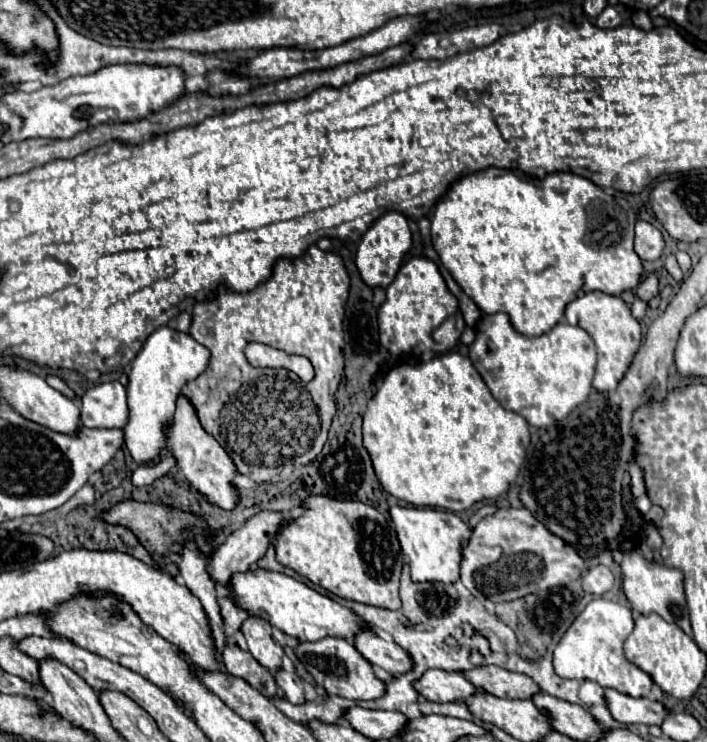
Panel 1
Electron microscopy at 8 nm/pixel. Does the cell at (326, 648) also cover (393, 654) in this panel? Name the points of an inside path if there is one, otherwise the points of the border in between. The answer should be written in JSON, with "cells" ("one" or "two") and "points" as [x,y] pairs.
{"cells":"two","points":[[353,641],[356,650],[359,650],[360,654],[363,655],[363,657],[373,665]]}

